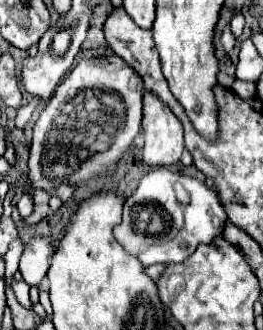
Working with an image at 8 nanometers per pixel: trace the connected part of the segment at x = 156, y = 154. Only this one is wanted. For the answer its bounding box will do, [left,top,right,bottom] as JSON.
[143,95,183,167]

